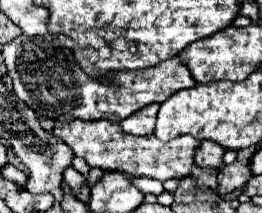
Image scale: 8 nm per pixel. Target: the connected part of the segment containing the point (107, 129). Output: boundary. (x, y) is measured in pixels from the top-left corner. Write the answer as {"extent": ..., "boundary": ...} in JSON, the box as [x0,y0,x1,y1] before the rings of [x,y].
{"extent":[53,121,201,181],"boundary":[[[71,121],[67,125],[57,123],[53,135],[67,143],[75,157],[83,157],[91,167],[99,167],[103,171],[121,171],[133,177],[151,177],[159,181],[187,177],[195,165],[195,151],[201,145],[201,141],[189,135],[167,143],[159,141],[155,135],[127,135],[117,123],[109,121]]]}

